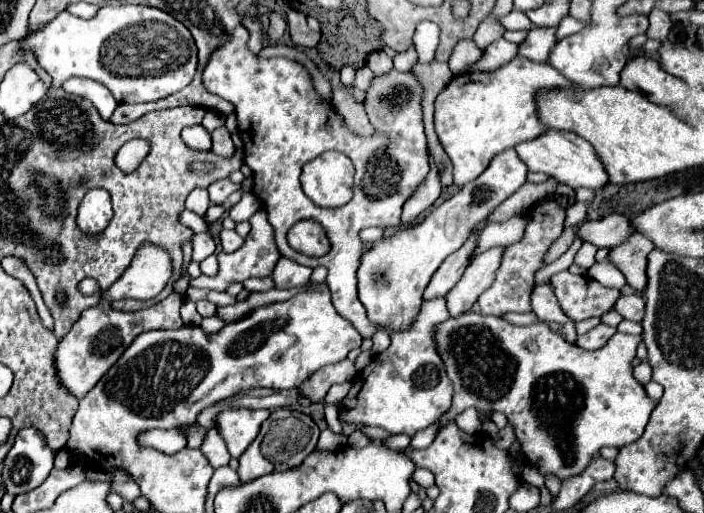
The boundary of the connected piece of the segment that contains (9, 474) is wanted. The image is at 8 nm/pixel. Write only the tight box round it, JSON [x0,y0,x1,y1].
[2,429,54,495]

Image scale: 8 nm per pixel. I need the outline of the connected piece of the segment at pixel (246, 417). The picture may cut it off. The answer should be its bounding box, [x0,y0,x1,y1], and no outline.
[216,409,270,457]

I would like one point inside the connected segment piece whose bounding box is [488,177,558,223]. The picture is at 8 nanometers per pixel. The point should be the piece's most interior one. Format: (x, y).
(516, 204)

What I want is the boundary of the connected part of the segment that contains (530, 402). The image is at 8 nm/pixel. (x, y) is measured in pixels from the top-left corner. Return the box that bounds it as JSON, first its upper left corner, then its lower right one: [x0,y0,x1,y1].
[436,311,656,479]

